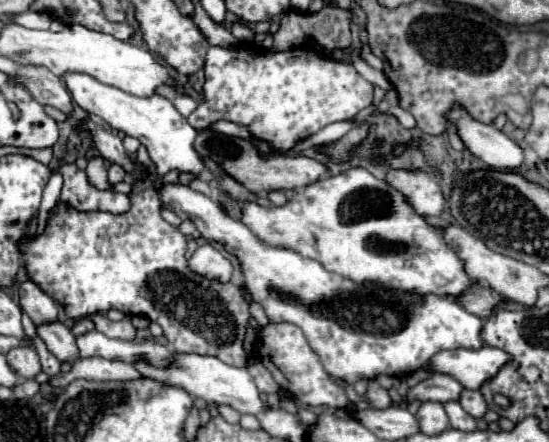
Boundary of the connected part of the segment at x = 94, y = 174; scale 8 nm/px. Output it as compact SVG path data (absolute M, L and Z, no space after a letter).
M93 157L89 159L89 165L87 165L87 177L91 179L91 183L99 189L111 189L111 183L107 179L107 171L104 167L104 159L102 157Z

